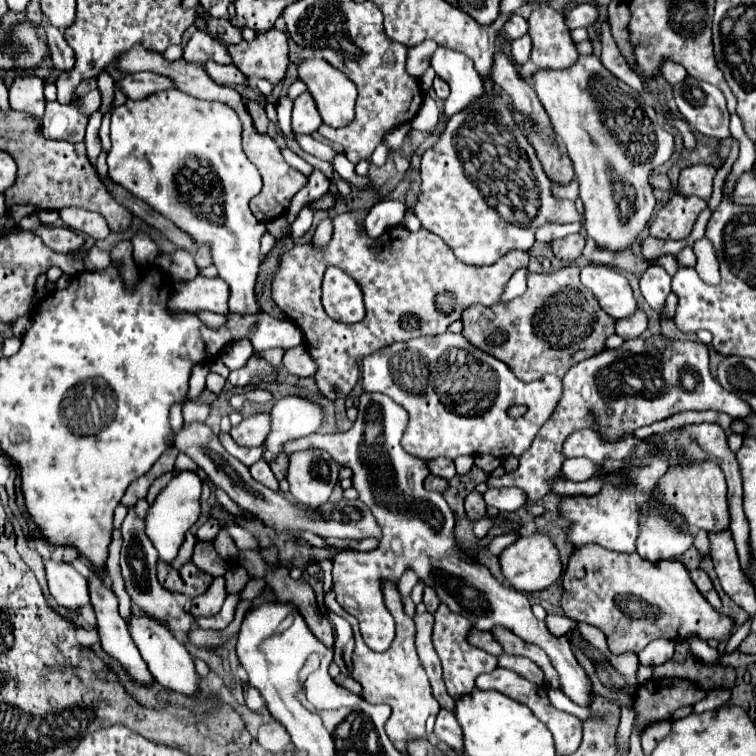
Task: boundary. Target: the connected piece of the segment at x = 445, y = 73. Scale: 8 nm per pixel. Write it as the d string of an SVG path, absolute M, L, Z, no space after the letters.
M440 46L432 56L432 68L450 86L450 96L444 102L444 112L448 116L462 112L478 98L488 96L482 76L462 52Z

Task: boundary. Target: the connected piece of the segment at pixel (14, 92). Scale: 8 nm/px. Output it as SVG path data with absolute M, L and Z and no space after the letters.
M22 74L14 80L10 86L10 106L22 112L30 112L36 116L42 116L44 112L45 81L35 74Z

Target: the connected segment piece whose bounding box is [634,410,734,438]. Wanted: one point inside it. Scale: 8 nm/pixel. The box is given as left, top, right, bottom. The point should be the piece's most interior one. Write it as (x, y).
(682, 419)

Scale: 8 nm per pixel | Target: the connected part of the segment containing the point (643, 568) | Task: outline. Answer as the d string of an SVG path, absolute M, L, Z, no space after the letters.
M586 544L570 556L570 562L562 578L562 586L564 586L564 594L562 594L564 614L572 620L600 628L608 638L608 648L612 654L624 654L628 650L640 652L654 638L684 640L686 636L698 636L700 640L710 640L710 638L728 640L734 628L734 620L714 610L708 604L708 600L700 594L686 566L680 560L660 560L656 564L650 564L642 560L636 552L616 554L596 544Z

